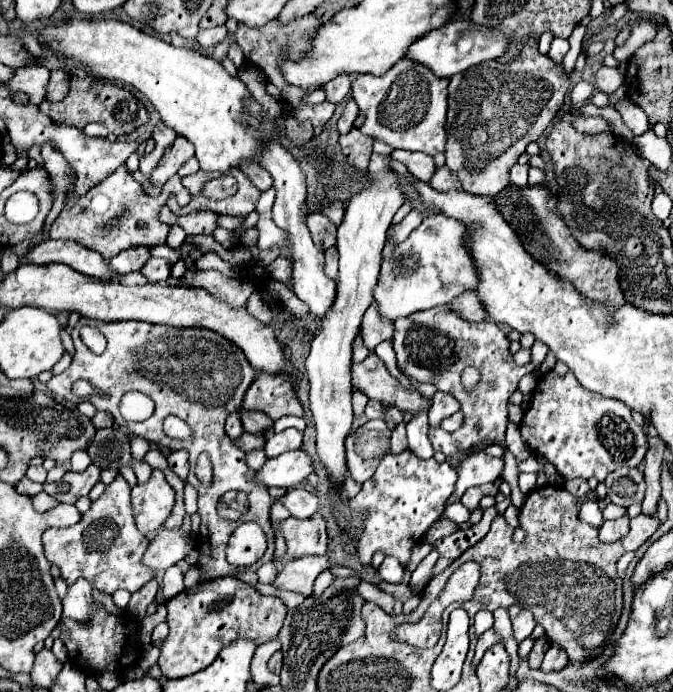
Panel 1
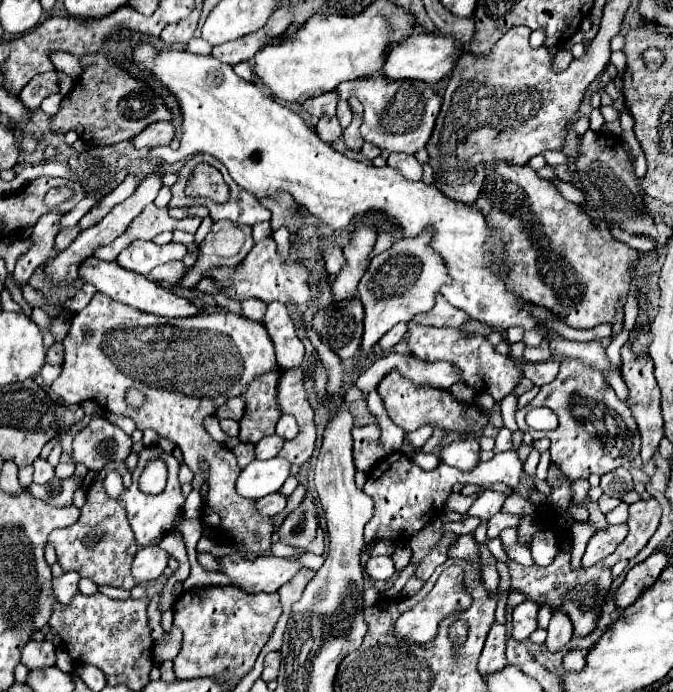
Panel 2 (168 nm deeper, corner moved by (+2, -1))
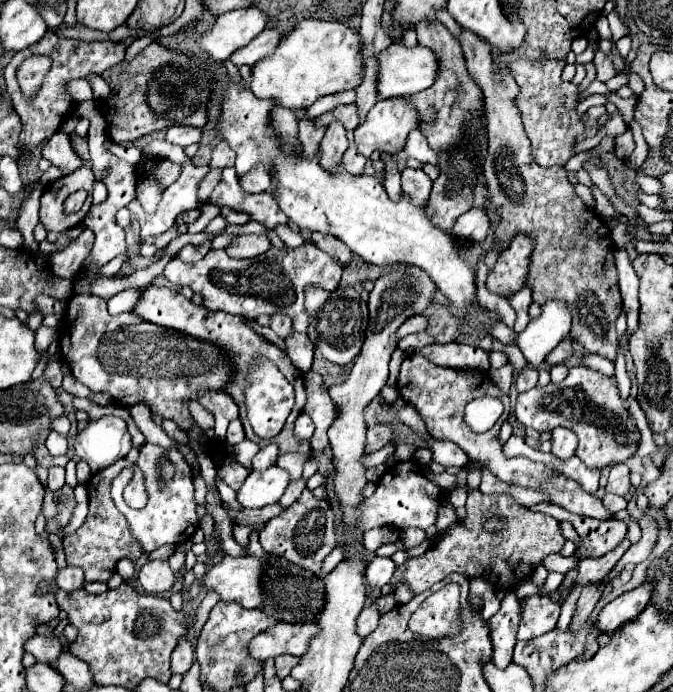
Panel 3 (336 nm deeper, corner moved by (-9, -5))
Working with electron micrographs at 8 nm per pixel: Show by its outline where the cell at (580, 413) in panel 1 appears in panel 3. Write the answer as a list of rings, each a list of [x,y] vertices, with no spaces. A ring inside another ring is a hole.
[[[584,366],[570,368],[570,374],[560,384],[534,386],[532,390],[518,394],[514,414],[522,426],[538,432],[552,432],[556,426],[574,430],[578,436],[576,456],[588,468],[606,468],[608,464],[626,462],[638,448],[638,432],[624,400],[618,396],[616,382],[602,372]]]

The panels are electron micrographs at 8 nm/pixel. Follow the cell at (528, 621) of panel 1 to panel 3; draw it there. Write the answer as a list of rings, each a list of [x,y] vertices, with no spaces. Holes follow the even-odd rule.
[[[536,594],[522,600],[522,614],[520,614],[520,628],[518,640],[536,638],[552,628],[556,628],[560,616],[560,604],[552,602],[548,596]]]

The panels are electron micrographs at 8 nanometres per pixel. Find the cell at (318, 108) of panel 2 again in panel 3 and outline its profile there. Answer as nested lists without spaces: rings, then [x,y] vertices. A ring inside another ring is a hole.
[[[331,122],[322,139],[320,164],[322,164],[326,170],[338,170],[346,148],[348,148],[346,130],[342,128],[340,122]]]

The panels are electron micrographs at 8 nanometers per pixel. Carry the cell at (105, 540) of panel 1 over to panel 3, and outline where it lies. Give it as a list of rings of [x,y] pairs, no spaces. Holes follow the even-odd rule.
[[[126,458],[114,462],[112,466],[96,472],[90,476],[86,488],[88,488],[88,496],[90,496],[90,512],[86,522],[82,524],[82,528],[64,538],[64,552],[66,552],[66,562],[70,566],[80,566],[84,570],[84,578],[86,582],[108,582],[110,576],[116,572],[116,562],[122,558],[130,558],[130,560],[138,560],[144,552],[140,548],[140,544],[132,538],[130,530],[128,530],[128,522],[126,518],[118,512],[118,508],[114,506],[112,498],[110,498],[110,484],[112,480],[124,470],[130,468],[132,462],[128,462]]]

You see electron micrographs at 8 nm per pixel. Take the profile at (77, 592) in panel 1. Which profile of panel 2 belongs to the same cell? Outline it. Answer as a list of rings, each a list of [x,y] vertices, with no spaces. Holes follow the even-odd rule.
[[[65,572],[61,578],[53,578],[53,592],[57,596],[57,600],[67,606],[75,594],[79,594],[79,574],[77,572]]]

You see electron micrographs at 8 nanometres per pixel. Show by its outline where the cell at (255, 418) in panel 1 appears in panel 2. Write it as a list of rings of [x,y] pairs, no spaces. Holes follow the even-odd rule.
[[[243,396],[229,400],[225,406],[221,406],[217,410],[217,418],[231,418],[235,422],[241,422],[243,414],[245,414],[245,398]]]

